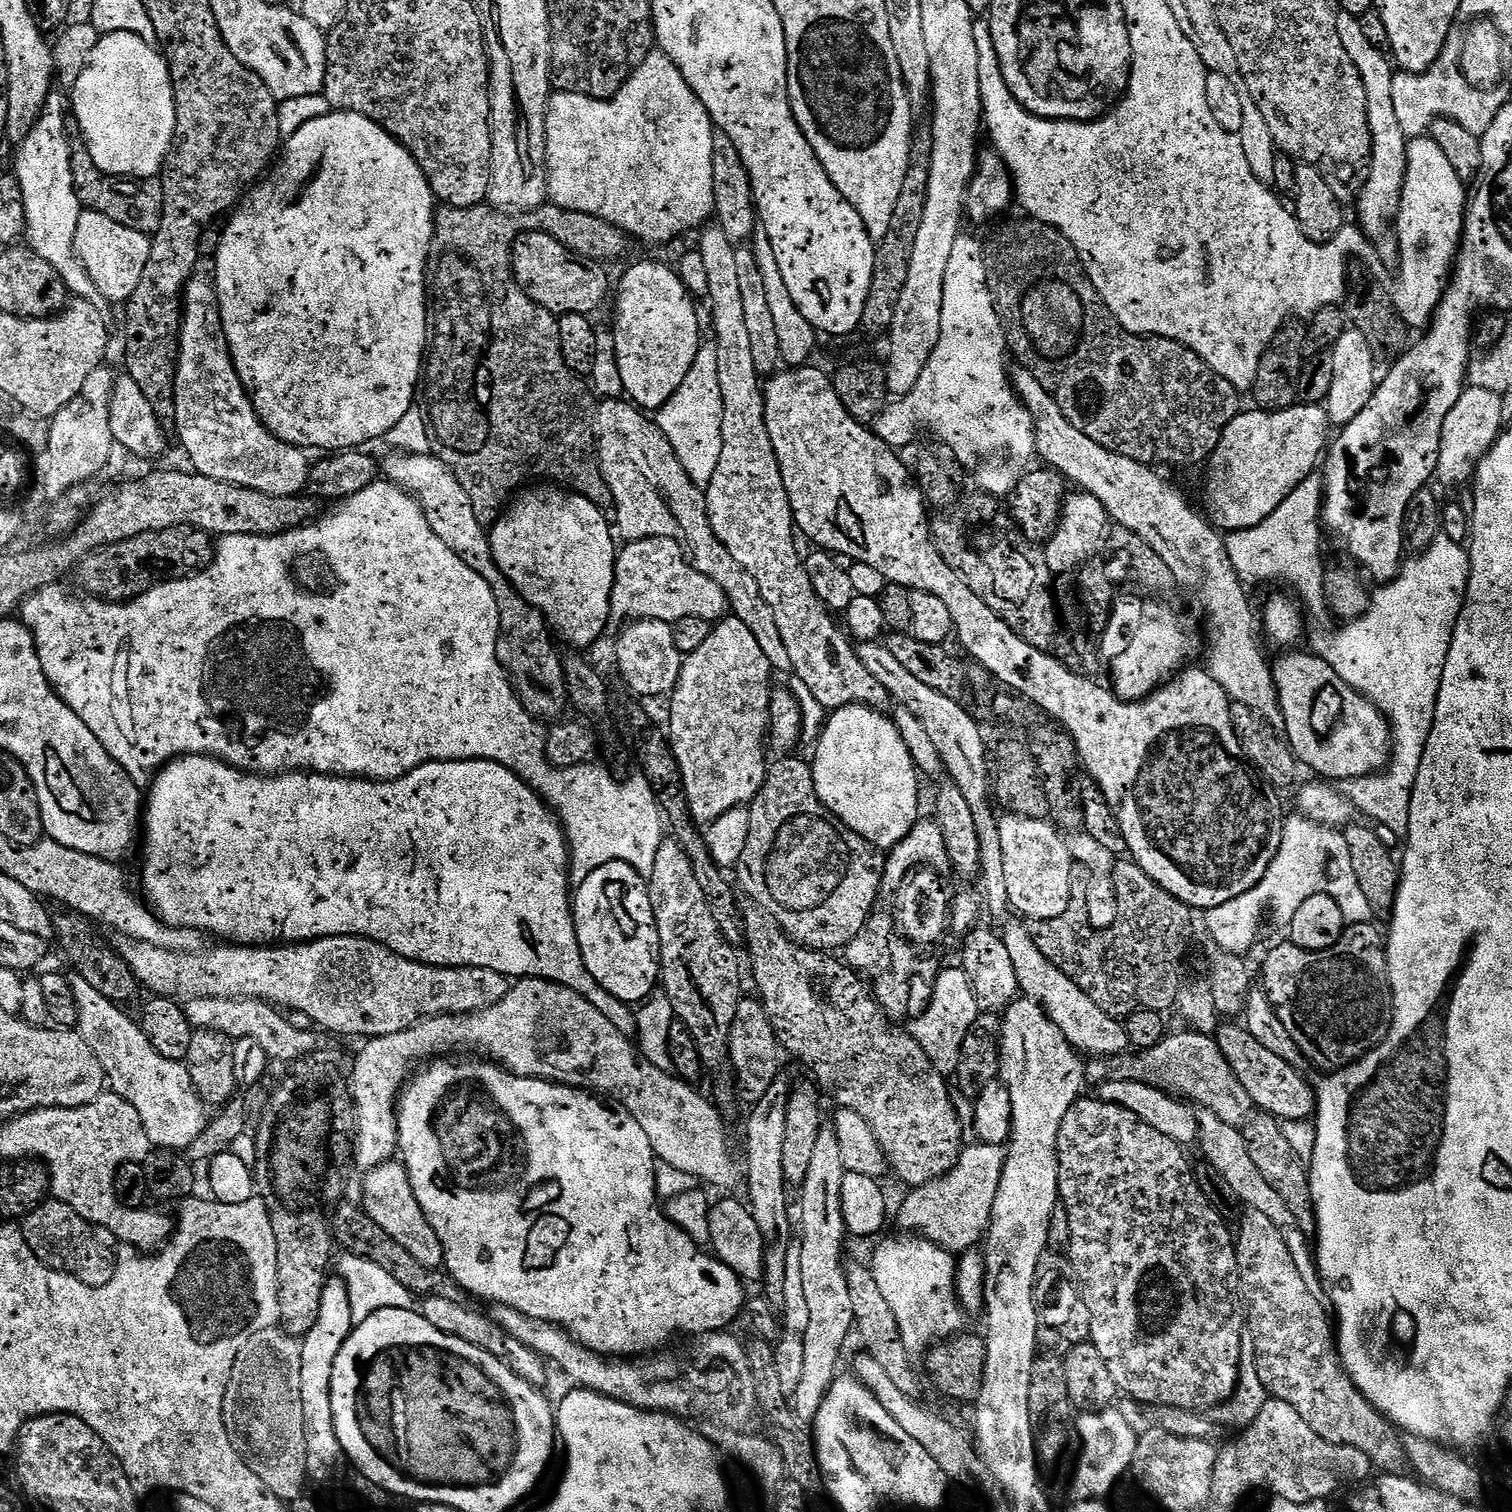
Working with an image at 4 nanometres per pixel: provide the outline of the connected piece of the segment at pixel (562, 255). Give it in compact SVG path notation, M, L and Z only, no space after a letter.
M522 232L517 235L516 239L512 241L512 276L516 280L516 285L520 287L526 295L535 302L538 308L545 308L546 310L550 310L557 317L564 316L567 312L570 314L582 314L583 316L588 316L592 314L592 311L595 310L596 307L599 306L600 303L604 300L604 295L609 295L610 292L610 284L608 288L608 272L603 263L587 260L585 256L579 256L578 253L573 252L571 248L568 248L562 242L558 242L554 238L550 238L550 234L546 234L545 232Z

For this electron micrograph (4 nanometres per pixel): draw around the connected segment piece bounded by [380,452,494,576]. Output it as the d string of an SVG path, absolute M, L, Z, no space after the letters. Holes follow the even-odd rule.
M389 453L384 462L381 461L380 470L383 477L405 492L413 494L419 505L427 526L446 544L447 548L464 562L468 568L481 576L488 575L493 569L491 539L474 514L473 504L462 490L455 474L444 462L426 454ZM385 474L385 476L384 476Z

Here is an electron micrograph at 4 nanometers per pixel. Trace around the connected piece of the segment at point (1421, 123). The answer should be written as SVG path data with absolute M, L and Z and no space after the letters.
M1445 55L1423 74L1408 74L1403 78L1393 79L1394 118L1404 131L1405 137L1415 138L1425 135L1435 120L1453 120L1458 124L1466 124L1470 129L1477 127L1475 120L1468 116L1483 110L1485 93L1481 89L1473 88L1462 78L1455 55L1447 56Z

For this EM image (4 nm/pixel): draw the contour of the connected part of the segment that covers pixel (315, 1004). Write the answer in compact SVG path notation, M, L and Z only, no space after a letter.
M117 935L114 940L114 947L117 956L129 969L133 979L141 989L144 988L156 998L171 998L176 1002L187 1002L198 998L238 998L239 1000L262 1000L265 1004L275 1006L280 1010L287 1010L289 1013L301 1012L308 1020L317 1024L317 1029L325 1028L328 1032L337 1032L340 1036L364 1036L363 1038L375 1038L378 1036L389 1036L398 1034L410 1026L414 1026L419 1020L425 1020L431 1016L461 1016L467 1012L477 1012L483 1008L489 1008L494 1002L500 1002L507 994L510 987L509 977L498 974L494 970L485 968L439 968L429 964L419 964L410 958L402 958L394 954L386 946L378 942L368 940L364 936L327 936L321 940L309 940L302 944L291 946L216 946L210 952L201 950L199 952L171 952L162 950L158 946L150 946L150 942L135 940L129 936Z

